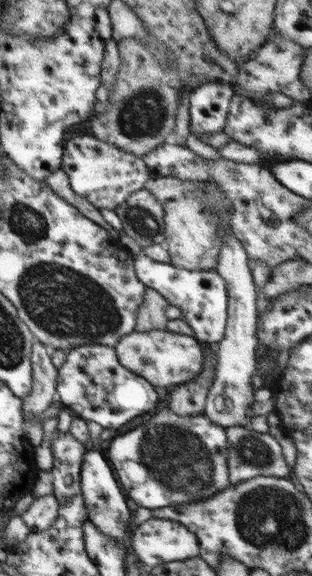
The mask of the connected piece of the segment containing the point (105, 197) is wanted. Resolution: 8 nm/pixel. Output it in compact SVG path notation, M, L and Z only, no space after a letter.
M74 136L72 140L68 140L61 169L68 174L72 190L88 199L99 210L114 210L119 204L126 203L135 192L146 188L148 180L154 175L143 157L116 148L93 136Z

